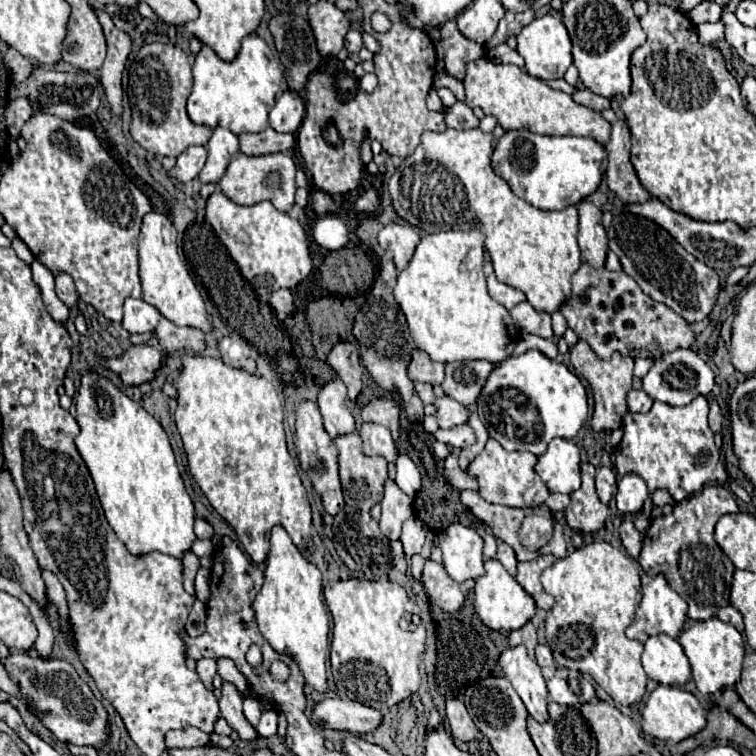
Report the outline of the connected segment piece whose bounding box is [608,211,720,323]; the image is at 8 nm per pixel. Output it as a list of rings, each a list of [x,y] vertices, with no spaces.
[[[622,211],[608,227],[608,239],[610,249],[618,255],[624,267],[624,273],[634,277],[642,291],[654,301],[668,305],[688,323],[704,321],[710,315],[720,291],[718,273],[692,257],[666,229],[646,217]]]

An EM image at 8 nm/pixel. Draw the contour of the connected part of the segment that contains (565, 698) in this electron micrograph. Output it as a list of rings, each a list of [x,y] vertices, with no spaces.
[[[558,667],[554,677],[546,681],[550,699],[568,705],[568,707],[578,707],[594,699],[596,691],[590,681],[586,681],[578,671],[570,671],[566,667]]]

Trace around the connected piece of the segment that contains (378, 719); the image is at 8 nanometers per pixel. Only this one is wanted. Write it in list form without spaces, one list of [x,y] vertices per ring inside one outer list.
[[[324,699],[314,707],[312,713],[324,727],[338,729],[338,731],[348,731],[356,735],[366,735],[372,733],[374,729],[380,727],[382,723],[382,713],[378,709],[366,707],[362,703],[350,701],[350,699]]]

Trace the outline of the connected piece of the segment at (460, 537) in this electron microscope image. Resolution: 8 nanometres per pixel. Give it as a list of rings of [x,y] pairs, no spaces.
[[[452,523],[440,535],[440,549],[444,553],[444,567],[448,575],[462,583],[484,575],[484,541],[472,527]]]

